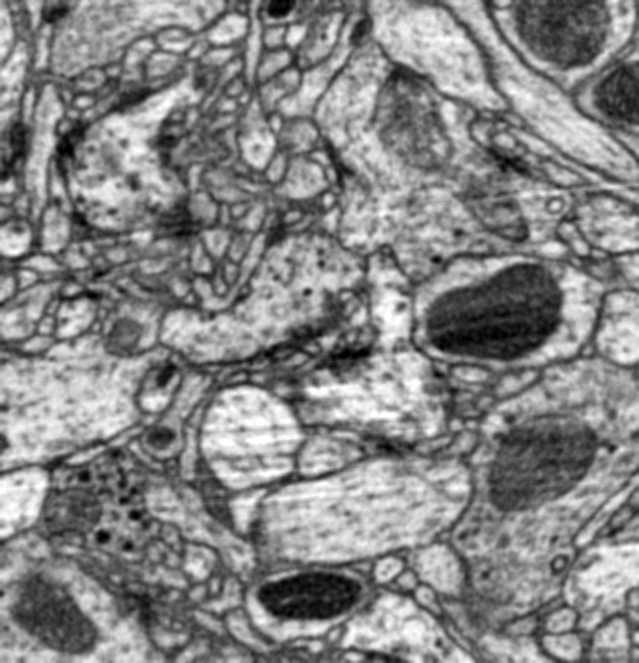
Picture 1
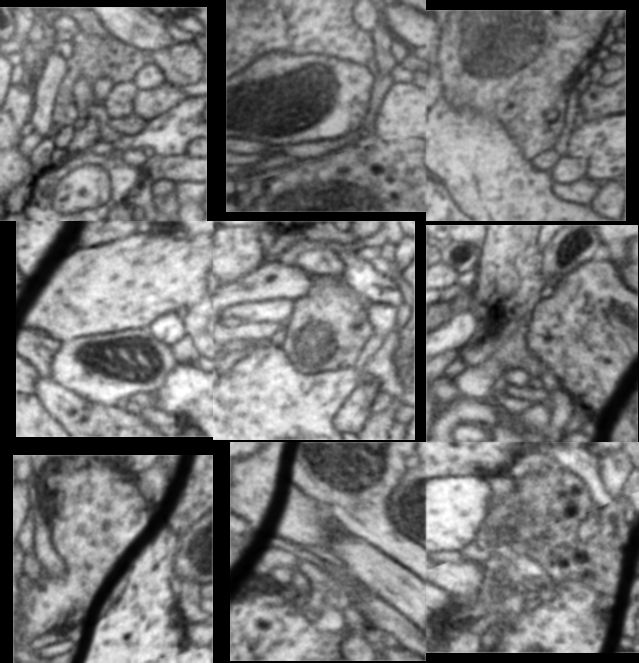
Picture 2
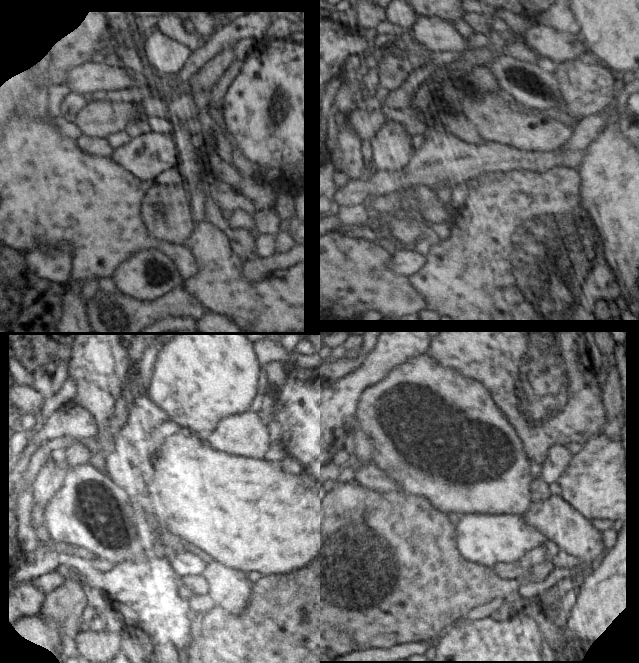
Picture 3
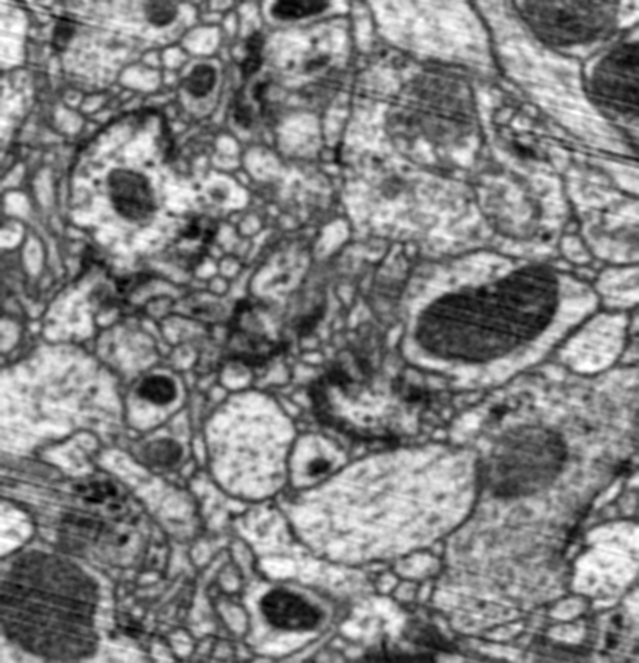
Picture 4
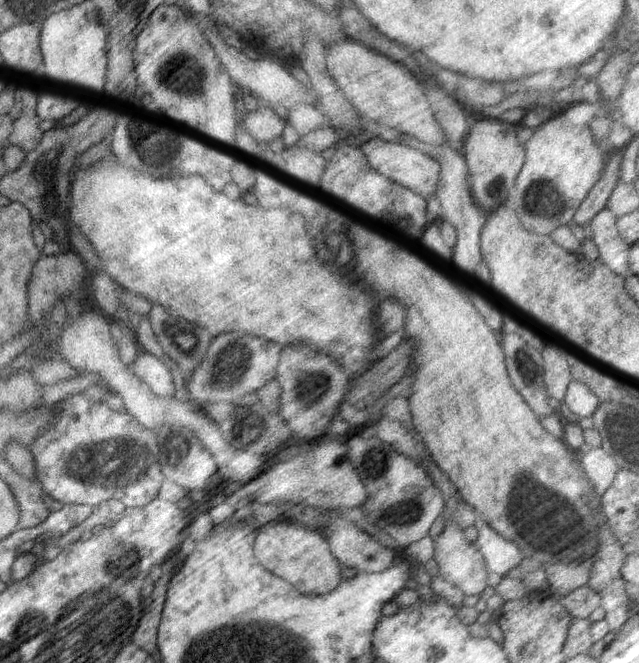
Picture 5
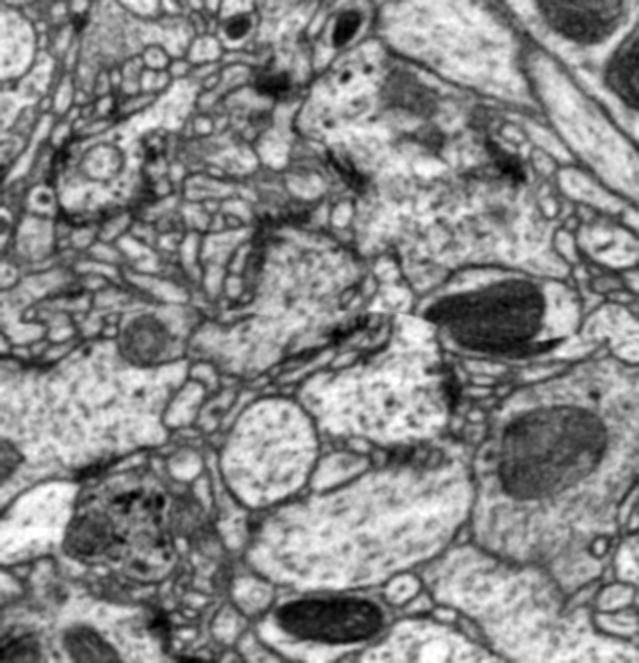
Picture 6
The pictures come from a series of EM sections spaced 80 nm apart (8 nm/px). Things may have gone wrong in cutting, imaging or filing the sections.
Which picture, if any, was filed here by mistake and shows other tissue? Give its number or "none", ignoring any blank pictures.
5

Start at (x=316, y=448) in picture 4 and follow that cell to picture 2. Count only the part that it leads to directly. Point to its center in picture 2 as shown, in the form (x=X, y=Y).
(x=101, y=230)

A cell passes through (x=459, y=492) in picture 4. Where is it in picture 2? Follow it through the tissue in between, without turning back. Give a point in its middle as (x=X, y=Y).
(x=103, y=289)

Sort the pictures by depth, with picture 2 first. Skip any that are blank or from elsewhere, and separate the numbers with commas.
2, 6, 1, 3, 4

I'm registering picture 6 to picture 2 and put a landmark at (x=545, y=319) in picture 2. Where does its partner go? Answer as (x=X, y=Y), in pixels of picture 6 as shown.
(x=319, y=97)

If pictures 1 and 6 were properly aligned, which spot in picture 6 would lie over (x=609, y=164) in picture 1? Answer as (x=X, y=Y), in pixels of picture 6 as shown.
(x=614, y=159)

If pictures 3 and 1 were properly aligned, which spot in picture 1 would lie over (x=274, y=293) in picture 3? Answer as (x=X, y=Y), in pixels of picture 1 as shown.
(x=253, y=308)

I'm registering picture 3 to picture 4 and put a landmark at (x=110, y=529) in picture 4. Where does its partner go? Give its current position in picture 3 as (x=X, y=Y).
(x=15, y=327)

